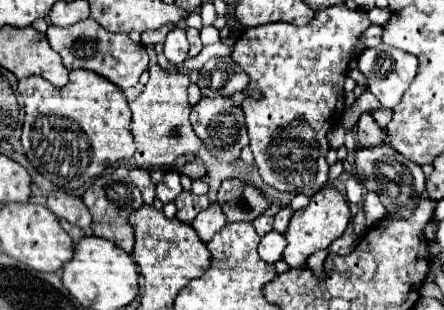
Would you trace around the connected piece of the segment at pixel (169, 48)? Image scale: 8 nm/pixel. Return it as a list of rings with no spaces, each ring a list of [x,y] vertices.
[[[175,26],[165,40],[165,58],[169,60],[169,64],[177,66],[187,58],[187,52],[189,52],[189,42],[185,38],[185,30]]]

